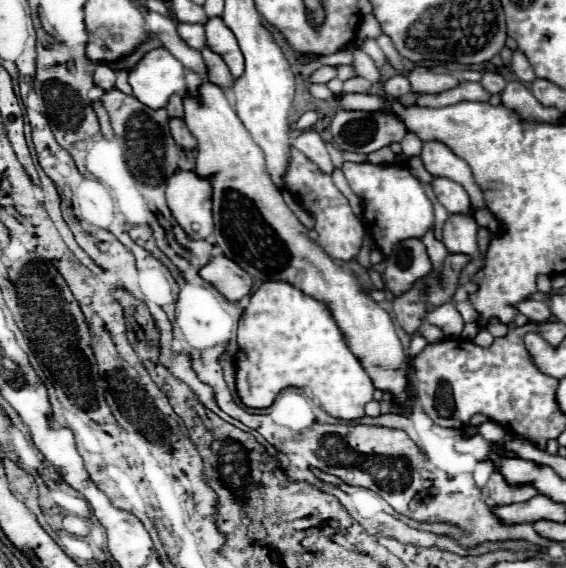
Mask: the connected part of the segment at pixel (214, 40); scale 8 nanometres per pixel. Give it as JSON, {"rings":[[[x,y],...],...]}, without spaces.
{"rings":[[[216,16],[206,22],[206,44],[224,56],[234,78],[240,78],[244,74],[244,54],[240,52],[234,32],[224,24],[222,18]]]}

